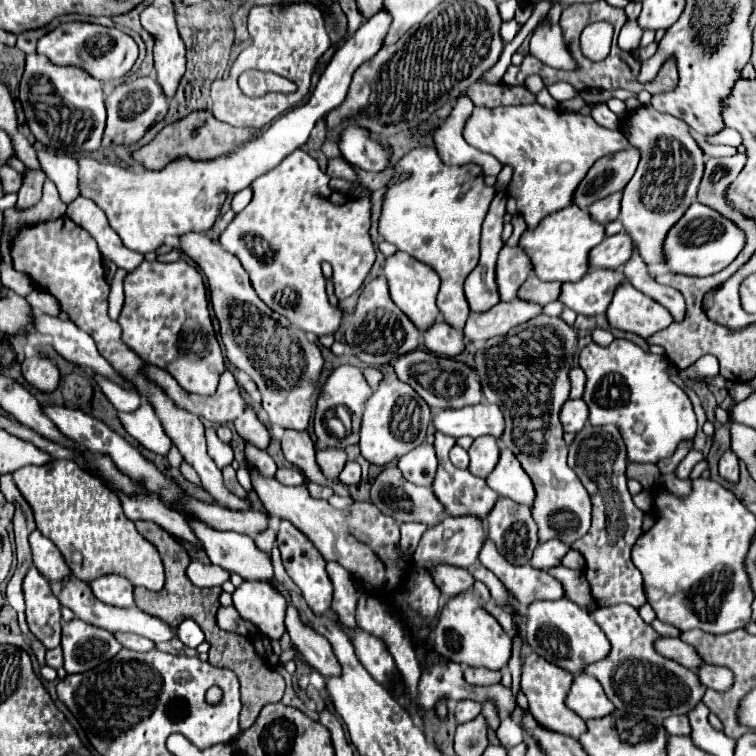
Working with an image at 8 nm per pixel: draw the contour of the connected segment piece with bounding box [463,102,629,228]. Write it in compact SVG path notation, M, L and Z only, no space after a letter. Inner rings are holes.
M537 102L497 108L475 106L465 122L463 138L473 148L493 154L501 164L513 166L509 194L517 200L517 212L523 214L529 228L535 228L547 214L569 206L575 188L599 158L629 148L619 130L603 128L591 116L547 110Z

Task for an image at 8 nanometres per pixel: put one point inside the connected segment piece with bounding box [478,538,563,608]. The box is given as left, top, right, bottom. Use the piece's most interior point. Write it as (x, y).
(526, 586)

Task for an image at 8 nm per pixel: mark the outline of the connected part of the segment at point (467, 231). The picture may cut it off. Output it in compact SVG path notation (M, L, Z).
M417 146L397 160L393 178L405 172L411 176L387 186L379 216L379 236L439 274L441 290L437 294L437 308L447 324L461 330L469 316L463 282L479 262L481 224L495 198L495 190L485 186L481 166L447 166L435 146Z

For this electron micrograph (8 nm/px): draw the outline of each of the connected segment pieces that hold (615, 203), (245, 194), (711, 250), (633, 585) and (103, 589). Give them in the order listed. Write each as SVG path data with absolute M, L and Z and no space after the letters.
M621 192L611 194L599 202L593 202L589 208L589 214L595 222L599 224L609 224L619 216L619 200L621 200Z
M243 188L241 192L237 192L237 194L233 196L231 208L233 208L235 212L241 212L249 202L251 202L251 188Z
M695 202L667 232L663 240L663 264L673 274L711 276L729 266L741 252L743 244L745 236L733 222L723 218L719 212Z
M587 422L575 434L575 440L569 446L569 466L591 494L593 524L587 536L577 540L571 548L581 552L585 558L585 578L591 584L591 594L597 600L597 606L605 608L625 602L639 610L647 600L641 574L631 562L631 548L641 536L645 514L631 500L627 490L625 464L625 444L615 426L593 426Z
M101 576L91 582L93 594L111 606L117 608L131 608L133 600L133 584L123 576Z

